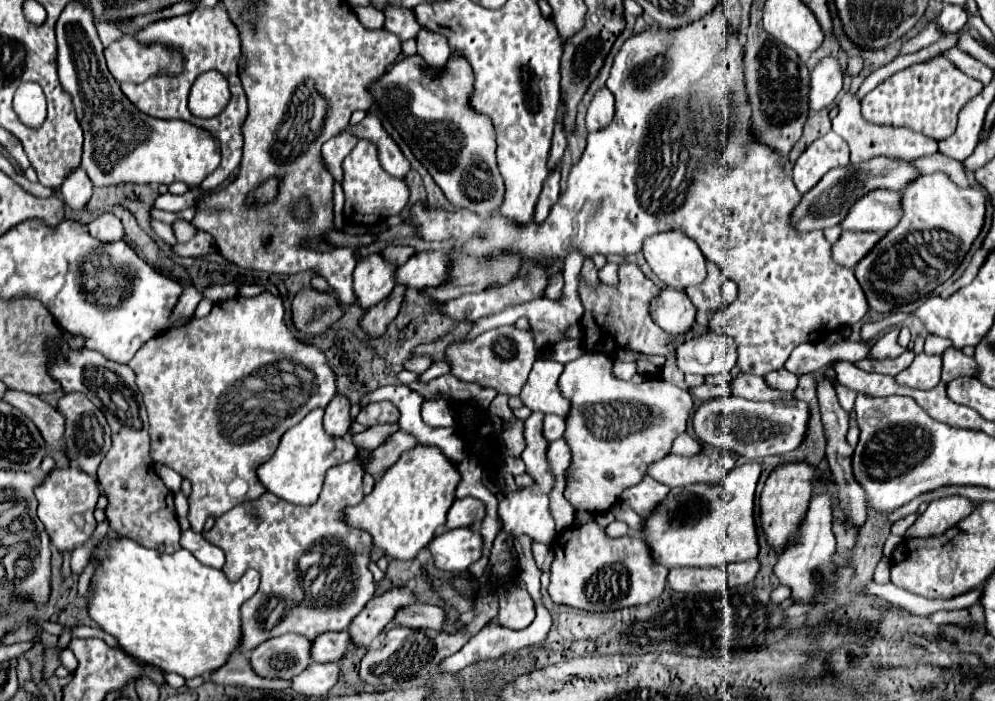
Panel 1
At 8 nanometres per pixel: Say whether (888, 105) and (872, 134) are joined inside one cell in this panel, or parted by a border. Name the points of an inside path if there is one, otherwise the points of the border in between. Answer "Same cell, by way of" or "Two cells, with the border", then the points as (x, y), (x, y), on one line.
Two cells, with the border (861, 100), (863, 118), (868, 123), (879, 126), (893, 126), (893, 128), (906, 128), (908, 131), (924, 134), (938, 143)

